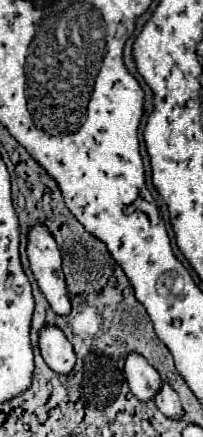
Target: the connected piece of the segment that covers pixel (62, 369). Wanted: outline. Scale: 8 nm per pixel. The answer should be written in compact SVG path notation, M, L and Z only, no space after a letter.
M45 326L39 336L39 350L47 366L57 374L71 374L75 366L75 352L71 342L57 326Z

